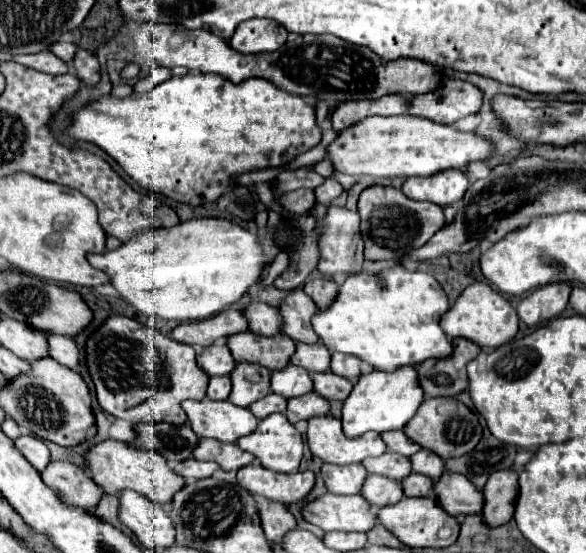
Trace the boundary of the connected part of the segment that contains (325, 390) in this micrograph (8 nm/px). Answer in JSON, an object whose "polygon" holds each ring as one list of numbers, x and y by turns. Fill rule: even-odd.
{"polygon":[[331,370,313,374,313,382,315,382,315,392,319,392,327,400,341,400,343,402,353,390,351,380,345,380,343,376,333,374]]}

